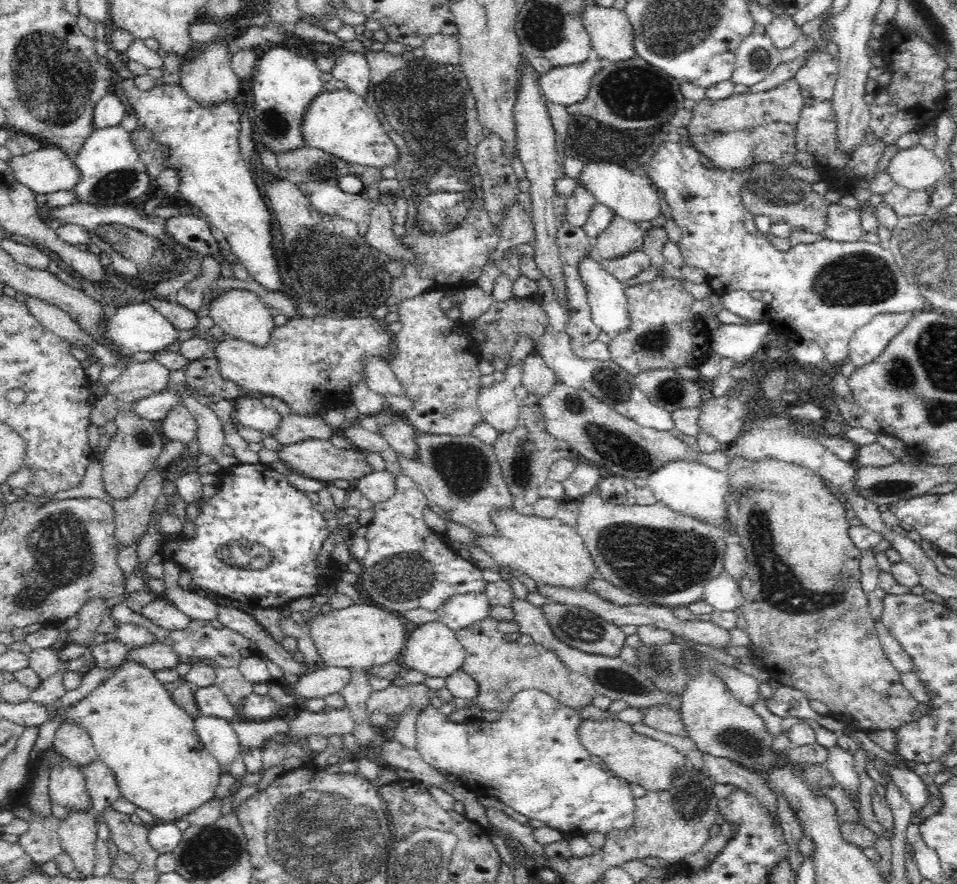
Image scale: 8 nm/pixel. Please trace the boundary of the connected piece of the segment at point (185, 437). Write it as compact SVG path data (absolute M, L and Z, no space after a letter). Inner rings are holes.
M174 405L166 415L166 418L159 422L162 435L166 439L182 441L188 444L196 439L198 425L194 416L182 405Z

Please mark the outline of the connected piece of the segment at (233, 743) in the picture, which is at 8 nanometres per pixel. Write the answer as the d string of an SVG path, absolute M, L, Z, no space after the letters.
M201 714L194 718L193 721L200 742L204 748L211 752L220 767L230 766L235 758L240 758L240 741L238 741L238 735L236 735L236 732L232 729L232 723L230 723L229 720Z

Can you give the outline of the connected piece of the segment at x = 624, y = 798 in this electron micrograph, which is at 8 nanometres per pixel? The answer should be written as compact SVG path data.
M536 689L524 690L518 692L510 700L508 708L501 712L500 718L492 722L476 718L457 723L450 721L448 716L438 712L436 708L428 707L417 716L415 748L427 764L458 777L477 796L494 796L514 812L560 832L578 837L592 831L606 835L614 830L632 830L637 805L629 782L615 775L610 776L605 767L584 748L580 739L582 722L584 718L578 711L557 702L548 694Z

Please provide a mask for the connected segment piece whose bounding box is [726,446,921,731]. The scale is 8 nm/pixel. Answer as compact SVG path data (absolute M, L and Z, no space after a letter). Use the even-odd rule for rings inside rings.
M729 446L727 452L727 465L735 473L729 478L727 484L730 494L745 494L736 499L737 512L733 516L733 524L738 541L746 551L747 571L739 580L740 590L744 595L744 602L734 611L738 616L736 624L737 629L744 631L752 645L750 647L754 657L762 662L762 669L768 673L769 678L777 681L782 686L790 686L800 690L810 701L817 700L828 706L830 715L845 723L852 729L860 730L897 730L898 727L906 723L912 723L921 717L918 711L918 702L912 697L912 694L903 687L900 673L892 665L892 662L886 657L880 638L877 634L876 622L873 621L868 613L867 594L863 591L860 580L861 570L860 561L862 550L860 550L850 538L848 518L846 518L846 509L834 497L834 494L824 485L824 477L813 471L808 465L794 463L792 461L778 460L774 457L762 457L760 459L750 459L734 453L733 447Z

